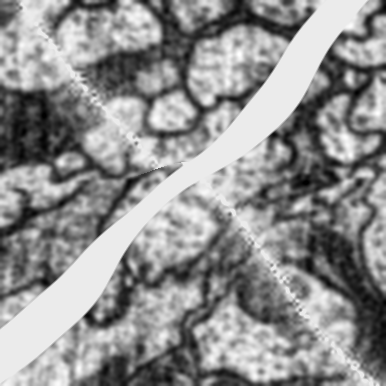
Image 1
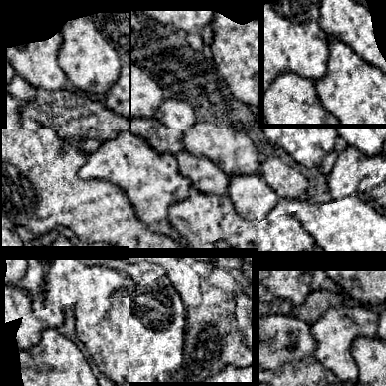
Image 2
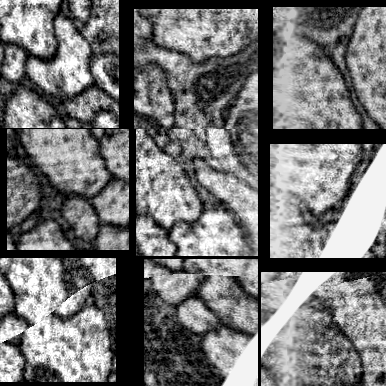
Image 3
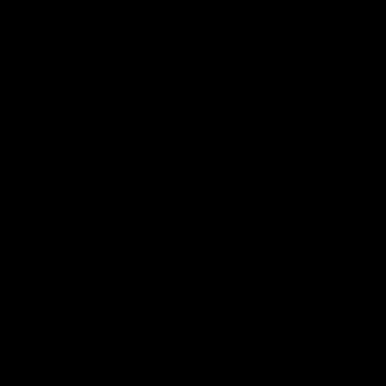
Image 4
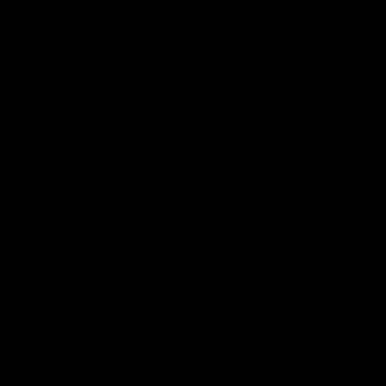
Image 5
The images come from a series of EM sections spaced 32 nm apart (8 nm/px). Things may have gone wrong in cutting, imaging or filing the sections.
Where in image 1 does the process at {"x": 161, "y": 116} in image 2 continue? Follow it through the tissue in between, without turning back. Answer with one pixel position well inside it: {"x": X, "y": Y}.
{"x": 67, "y": 163}

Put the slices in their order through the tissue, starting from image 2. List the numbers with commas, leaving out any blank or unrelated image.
2, 3, 1

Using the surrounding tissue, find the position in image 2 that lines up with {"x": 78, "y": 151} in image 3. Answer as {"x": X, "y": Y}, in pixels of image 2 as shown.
{"x": 333, "y": 230}

